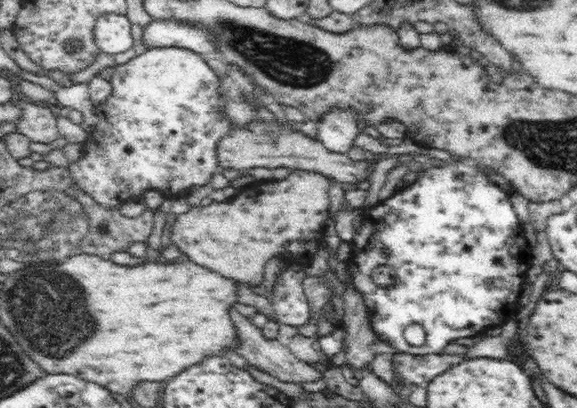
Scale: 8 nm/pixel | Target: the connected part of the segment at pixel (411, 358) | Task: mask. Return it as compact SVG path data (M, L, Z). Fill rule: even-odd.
M397 352L393 369L399 381L417 384L426 388L435 377L447 372L451 366L469 360L467 356L451 356L447 353L412 355Z

